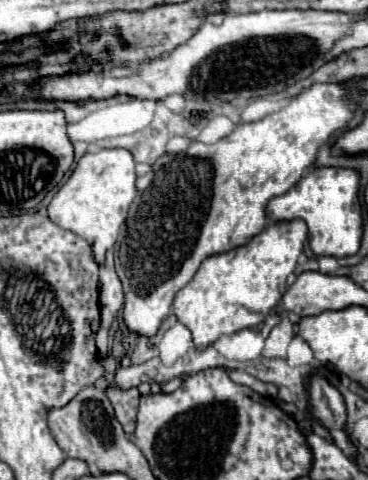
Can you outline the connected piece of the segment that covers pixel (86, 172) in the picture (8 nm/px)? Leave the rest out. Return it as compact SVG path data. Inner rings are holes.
M97 150L87 152L73 170L71 178L59 188L47 206L49 218L73 234L85 238L95 254L95 262L101 266L105 262L107 250L113 248L117 240L119 226L123 224L127 210L137 196L135 190L135 162L127 150Z

